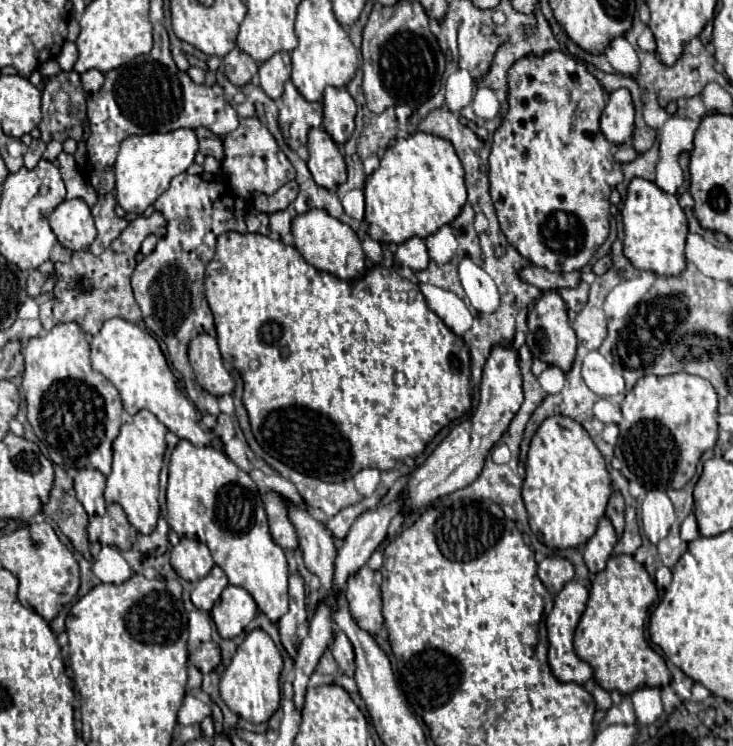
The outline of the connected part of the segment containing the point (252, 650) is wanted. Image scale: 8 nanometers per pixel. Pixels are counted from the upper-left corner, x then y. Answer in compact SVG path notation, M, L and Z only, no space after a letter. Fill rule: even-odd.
M254 629L240 643L236 655L232 657L232 663L224 671L220 679L220 695L236 715L244 717L250 723L264 723L280 707L282 669L284 669L284 659L272 637L262 629Z

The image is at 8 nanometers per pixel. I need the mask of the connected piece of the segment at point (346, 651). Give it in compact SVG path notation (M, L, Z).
M334 631L330 651L332 651L336 663L340 665L340 671L352 677L352 673L354 673L354 651L352 651L348 637L342 631Z

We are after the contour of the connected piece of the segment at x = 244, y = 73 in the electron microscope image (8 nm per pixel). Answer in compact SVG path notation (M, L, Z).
M234 47L226 57L224 57L224 65L226 65L226 77L234 83L234 85L246 85L248 81L252 81L252 77L258 71L256 61L240 51L238 47Z

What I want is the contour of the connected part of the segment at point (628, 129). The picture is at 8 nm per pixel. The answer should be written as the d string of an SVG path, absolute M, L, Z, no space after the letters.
M616 89L608 95L606 109L600 117L604 137L616 145L626 143L634 131L634 103L628 89Z

